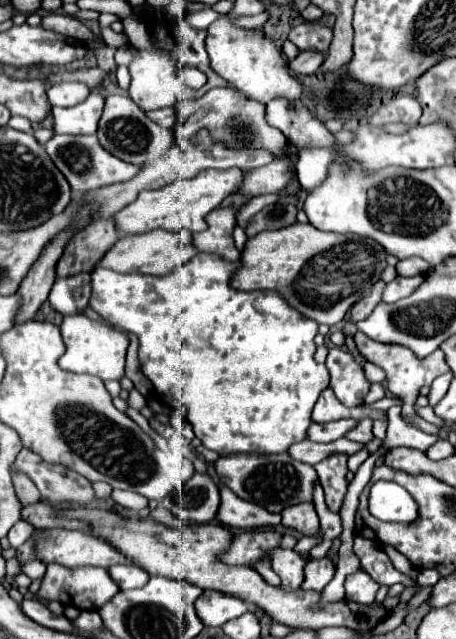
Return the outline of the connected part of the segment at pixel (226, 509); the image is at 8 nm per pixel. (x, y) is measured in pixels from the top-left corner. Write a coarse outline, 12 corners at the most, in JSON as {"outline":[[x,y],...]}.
{"outline":[[219,483],[217,521],[225,527],[257,529],[281,523],[279,513],[237,499]]}

